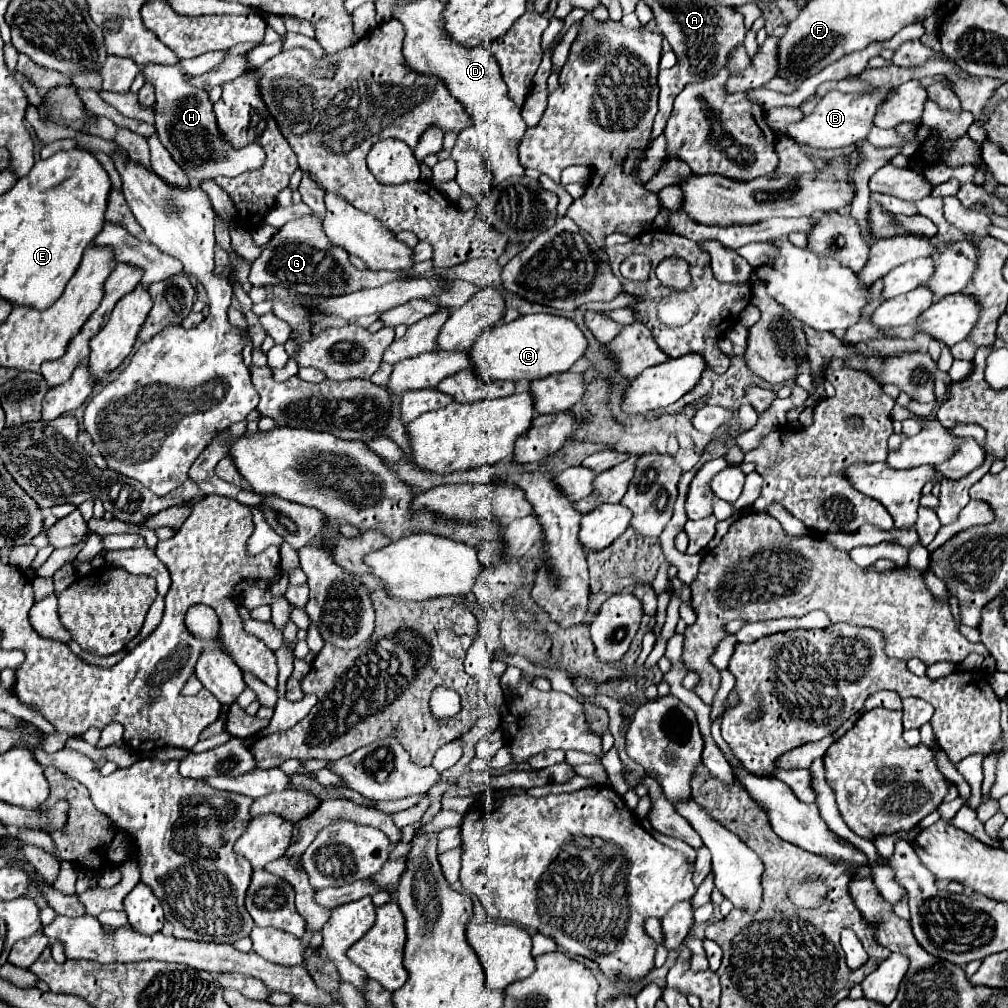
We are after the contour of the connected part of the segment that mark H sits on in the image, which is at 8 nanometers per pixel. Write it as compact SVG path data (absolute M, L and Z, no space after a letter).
M148 63L142 69L144 81L154 85L156 103L154 103L154 125L162 145L172 153L174 161L184 169L192 183L200 183L204 179L214 179L216 175L236 177L244 171L260 169L266 161L266 153L258 143L250 143L242 149L232 149L230 143L222 139L216 127L216 117L212 111L212 103L208 101L208 93L186 83L180 73L180 65L166 67Z

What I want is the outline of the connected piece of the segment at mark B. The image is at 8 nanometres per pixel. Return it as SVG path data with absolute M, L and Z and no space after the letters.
M876 89L874 93L840 93L840 91L828 91L814 107L810 115L804 115L802 121L792 123L786 129L786 135L798 143L808 145L814 149L842 149L848 145L854 145L868 137L868 131L872 129L874 115L878 111L878 105L888 97L890 91Z

